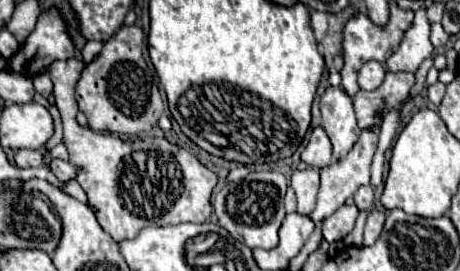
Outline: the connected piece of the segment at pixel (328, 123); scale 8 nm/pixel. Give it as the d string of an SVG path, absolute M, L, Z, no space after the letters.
M327 88L321 96L321 114L321 126L333 144L333 156L345 158L361 134L351 98L339 88Z

